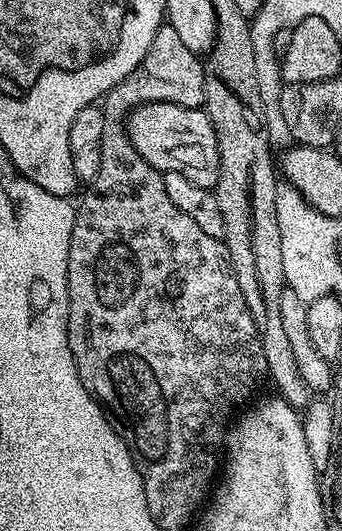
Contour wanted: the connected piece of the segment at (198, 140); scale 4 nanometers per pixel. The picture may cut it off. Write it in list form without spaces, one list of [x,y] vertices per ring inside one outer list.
[[[149,102],[131,110],[125,123],[132,148],[155,172],[180,172],[192,184],[213,190],[220,176],[220,148],[205,109],[193,110],[171,102]]]

